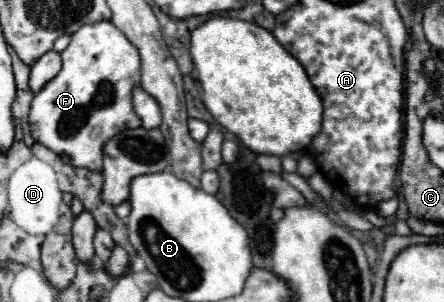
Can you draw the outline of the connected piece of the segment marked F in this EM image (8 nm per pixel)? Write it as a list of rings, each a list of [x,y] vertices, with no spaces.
[[[111,22],[83,26],[61,52],[63,68],[33,98],[29,126],[33,138],[51,148],[69,166],[101,172],[103,146],[115,134],[139,128],[131,92],[139,84],[139,52]]]

